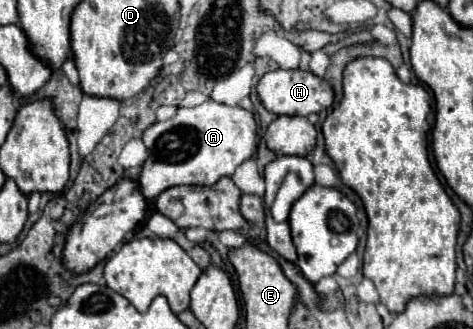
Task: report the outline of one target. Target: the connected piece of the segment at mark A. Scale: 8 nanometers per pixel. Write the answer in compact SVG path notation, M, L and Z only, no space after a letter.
M206 99L196 107L178 107L172 119L150 125L142 141L150 155L142 165L138 185L142 195L152 201L176 185L210 187L220 177L234 175L236 167L250 159L256 149L256 125L250 111Z

